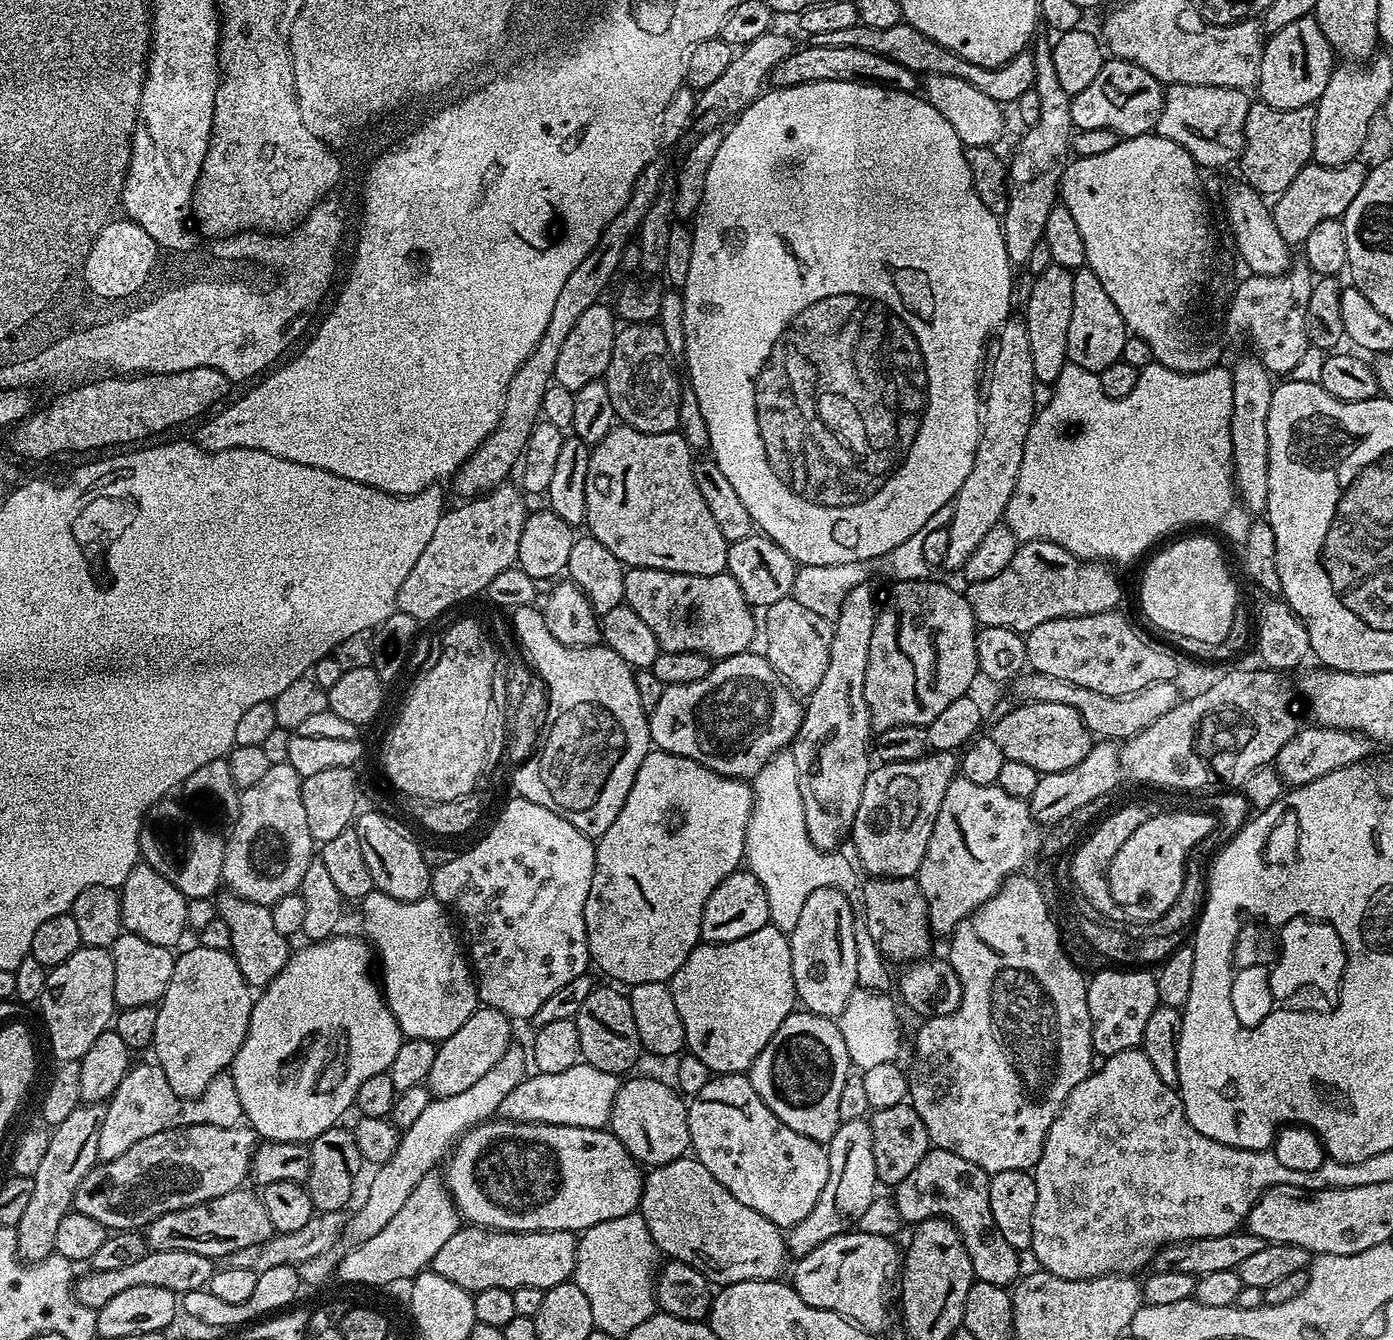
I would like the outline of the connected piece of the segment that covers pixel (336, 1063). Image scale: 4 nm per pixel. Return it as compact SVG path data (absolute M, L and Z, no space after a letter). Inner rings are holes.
M337 934L329 936L326 940L305 943L305 948L300 948L297 952L295 949L289 955L284 969L268 983L267 988L255 997L250 1014L250 1026L246 1030L246 1038L242 1042L238 1054L232 1060L230 1075L234 1078L234 1086L238 1090L238 1102L242 1102L243 1119L249 1128L256 1131L256 1135L261 1141L273 1140L274 1142L302 1144L318 1138L318 1134L322 1134L326 1130L337 1127L343 1121L340 1119L343 1118L344 1111L355 1105L358 1086L362 1086L362 1082L366 1082L366 1078L374 1078L374 1074L387 1072L388 1067L394 1062L394 1054L398 1054L402 1033L394 1014L388 1009L381 985L374 975L373 949L359 935L357 936Z

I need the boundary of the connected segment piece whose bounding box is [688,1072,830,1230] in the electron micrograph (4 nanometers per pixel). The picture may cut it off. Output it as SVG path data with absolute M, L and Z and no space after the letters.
M739 1072L713 1075L712 1079L706 1082L706 1086L702 1086L702 1090L698 1090L698 1094L691 1097L688 1104L688 1125L692 1139L690 1148L695 1159L700 1160L702 1166L706 1166L706 1170L710 1170L710 1174L714 1174L714 1178L718 1178L718 1182L722 1182L722 1186L726 1186L726 1190L730 1190L730 1194L734 1194L734 1198L738 1198L738 1202L750 1206L750 1210L758 1210L758 1214L762 1214L762 1218L770 1218L770 1222L774 1222L782 1230L787 1230L798 1222L802 1222L802 1218L806 1218L806 1214L810 1214L810 1210L814 1210L814 1202L818 1202L822 1190L826 1187L826 1174L830 1174L827 1147L819 1140L806 1138L806 1134L798 1134L798 1130L790 1130L790 1126L786 1126L786 1122L779 1120L770 1110L770 1106L766 1106L766 1102L762 1102L762 1098L758 1098L747 1075Z

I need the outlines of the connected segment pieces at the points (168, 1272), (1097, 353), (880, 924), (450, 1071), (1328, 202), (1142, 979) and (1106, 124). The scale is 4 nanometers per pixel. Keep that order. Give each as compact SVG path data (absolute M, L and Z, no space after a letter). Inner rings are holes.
M150 1250L133 1265L124 1266L119 1270L86 1272L86 1275L75 1281L74 1291L80 1303L99 1310L115 1295L122 1294L123 1290L130 1290L135 1286L162 1286L177 1294L207 1288L213 1271L214 1260L211 1256L190 1254L190 1250Z
M1076 270L1072 272L1072 281L1074 306L1070 310L1070 334L1066 334L1068 359L1071 363L1099 374L1106 370L1106 366L1123 357L1130 333L1124 325L1122 314L1118 314L1118 306L1114 306L1110 294L1106 294L1102 282L1098 282L1098 274Z
M868 878L862 884L862 896L864 892L864 908L862 915L866 918L866 926L870 930L870 938L878 946L878 950L884 955L885 960L895 962L922 961L929 955L932 948L933 933L930 931L928 922L928 907L922 898L922 890L916 885L915 879L887 879L887 878Z
M487 1006L477 1007L476 1012L466 1018L455 1034L439 1041L434 1054L434 1066L430 1066L426 1081L428 1091L436 1098L450 1098L469 1089L478 1078L484 1078L513 1043L512 1027L513 1021L506 1014Z
M1315 162L1308 163L1298 174L1298 178L1294 178L1294 182L1290 182L1290 186L1286 186L1286 190L1275 197L1271 205L1272 221L1274 226L1278 226L1278 234L1282 234L1282 238L1290 246L1303 245L1306 234L1310 234L1310 230L1314 230L1318 222L1343 217L1350 202L1354 202L1354 194L1362 190L1365 175L1366 168L1360 162L1338 165L1336 168Z
M1116 966L1105 969L1105 972L1100 972L1088 980L1092 1050L1100 1058L1113 1056L1122 1050L1140 1048L1146 1021L1160 1004L1156 977L1151 971L1121 970Z
M1105 59L1094 82L1072 97L1070 118L1076 130L1110 130L1117 138L1146 136L1155 129L1164 102L1165 85L1129 60Z

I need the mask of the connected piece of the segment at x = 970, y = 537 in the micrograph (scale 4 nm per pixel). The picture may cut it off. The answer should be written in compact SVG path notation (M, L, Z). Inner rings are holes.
M1012 314L1005 320L1004 324L999 330L998 335L994 340L994 348L996 344L996 353L991 353L990 364L992 360L992 369L987 369L986 372L986 391L982 396L982 419L980 421L980 441L976 447L976 453L974 454L974 466L970 466L970 474L966 474L966 482L962 482L962 486L958 490L955 500L952 501L951 506L954 510L954 518L948 523L948 533L950 534L950 547L946 550L946 558L944 559L943 567L956 568L956 570L963 569L966 558L970 558L970 554L974 554L974 550L978 547L978 542L982 542L982 538L989 533L990 529L995 524L1001 523L1005 519L1008 511L1008 503L1010 502L1010 494L1014 494L1014 486L1018 482L1018 470L1022 470L1022 450L1026 450L1026 434L1030 434L1030 426L1032 421L1036 419L1036 413L1038 411L1038 400L1036 404L1036 388L1038 389L1038 381L1034 374L1034 357L1030 354L1030 330L1026 326L1023 315Z

